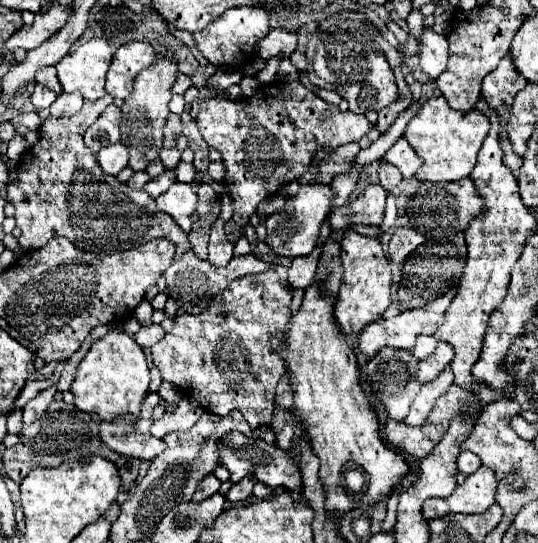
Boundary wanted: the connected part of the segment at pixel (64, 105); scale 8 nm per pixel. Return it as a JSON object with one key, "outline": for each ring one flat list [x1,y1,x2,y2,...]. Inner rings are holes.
{"outline":[[62,93,50,105,50,113,54,117,68,117,68,115,78,113,82,109,82,105,84,105,84,97,80,93]]}

